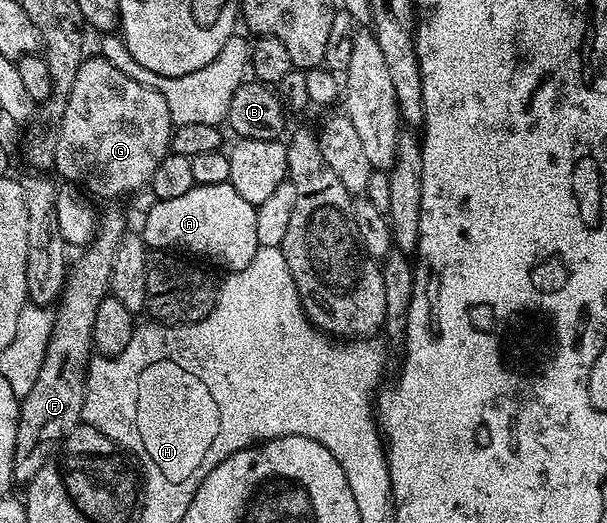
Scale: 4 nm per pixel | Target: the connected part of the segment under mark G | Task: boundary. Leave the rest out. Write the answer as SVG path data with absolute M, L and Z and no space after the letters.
M101 56L87 57L80 64L74 83L70 85L70 94L56 133L58 143L54 149L54 170L70 181L67 183L77 184L95 199L116 198L120 194L130 194L141 186L143 189L149 183L152 172L160 168L160 160L171 153L172 123L167 100L156 88L132 80Z

